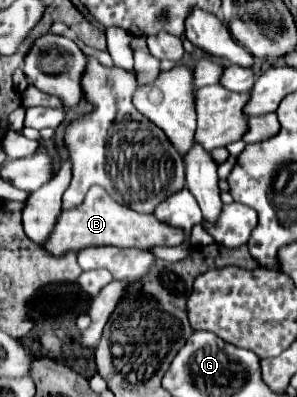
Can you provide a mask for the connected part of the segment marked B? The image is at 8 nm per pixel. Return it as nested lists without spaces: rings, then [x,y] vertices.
[[[94,185],[78,207],[62,209],[62,213],[58,215],[54,223],[54,229],[42,243],[42,249],[54,257],[62,257],[68,251],[80,251],[92,245],[118,245],[118,247],[148,249],[150,245],[180,245],[180,243],[182,243],[182,233],[174,233],[174,229],[156,221],[154,215],[134,213],[132,209],[118,205],[102,187]]]

